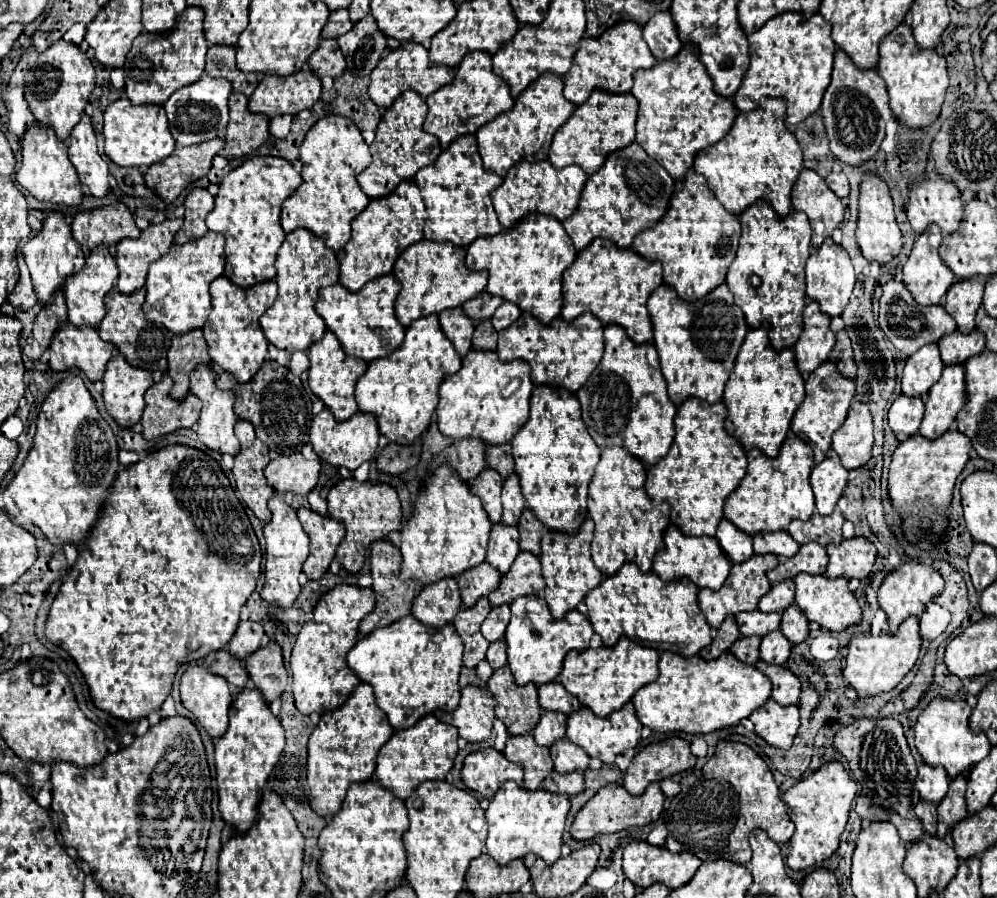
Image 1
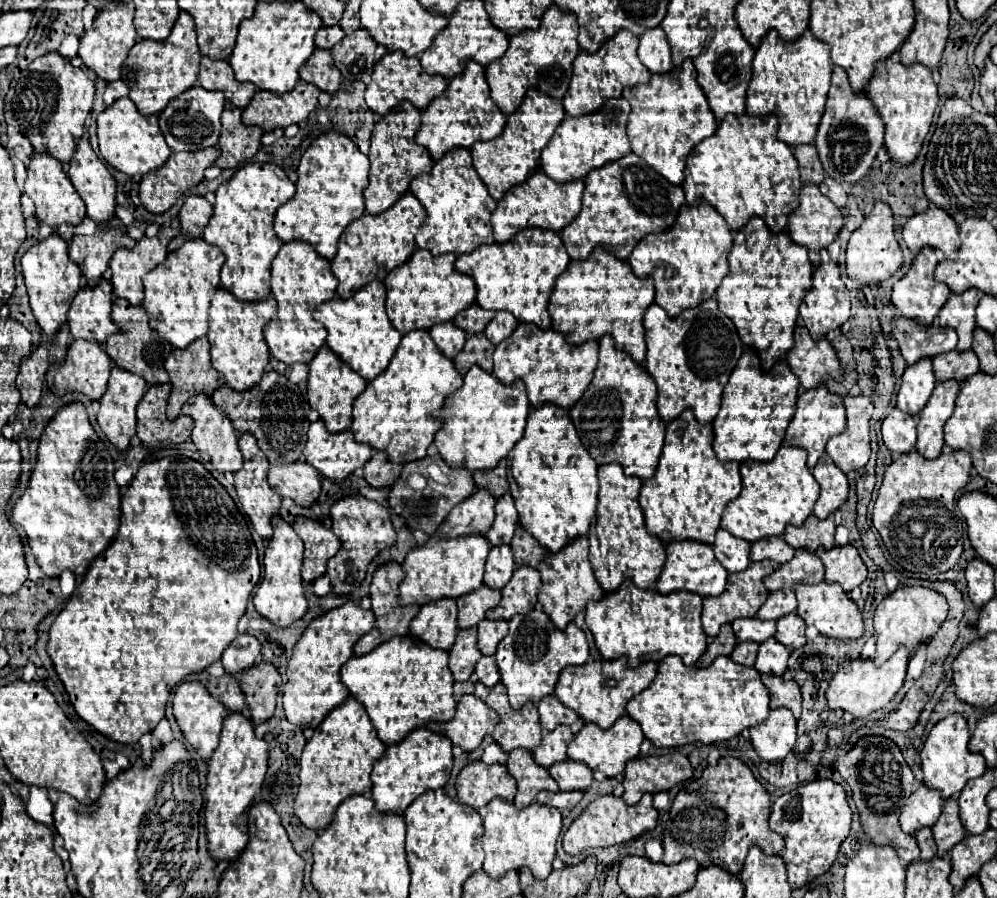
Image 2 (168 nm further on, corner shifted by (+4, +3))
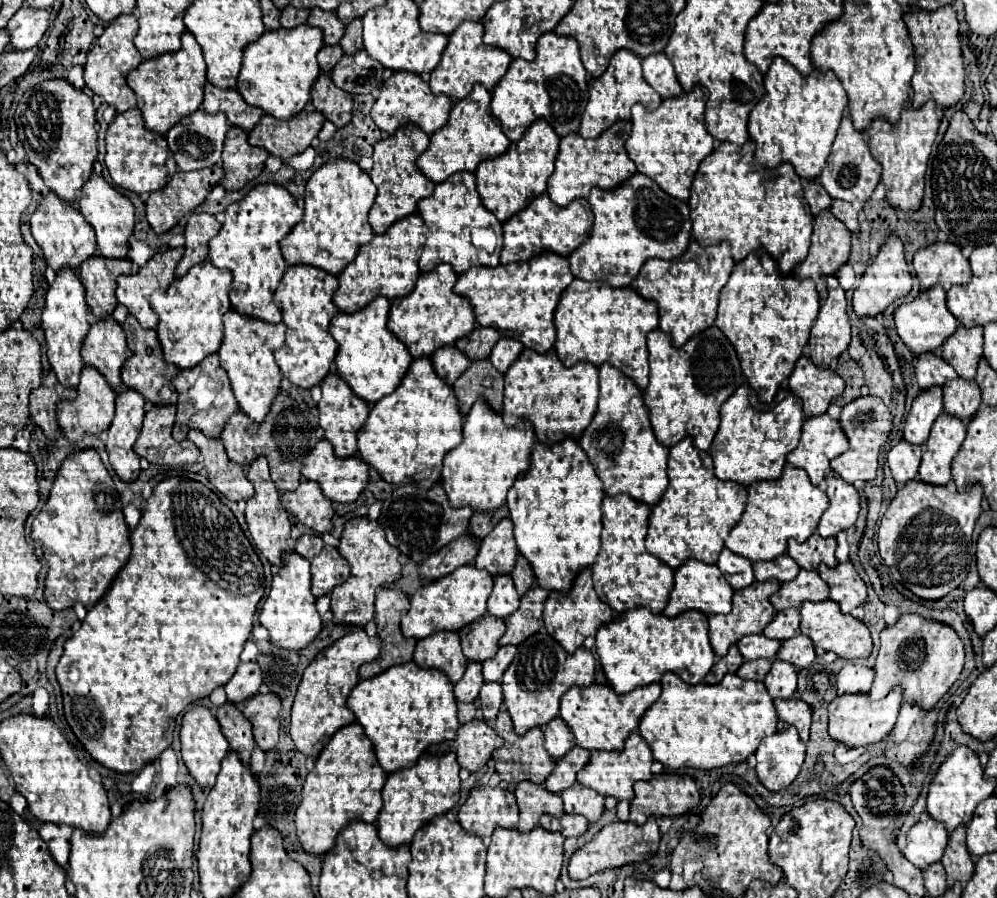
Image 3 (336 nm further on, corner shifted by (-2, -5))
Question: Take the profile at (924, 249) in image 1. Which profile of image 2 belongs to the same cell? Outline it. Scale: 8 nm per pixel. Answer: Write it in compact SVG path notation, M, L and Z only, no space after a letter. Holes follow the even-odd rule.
M924 247L916 255L915 261L909 265L907 273L895 283L893 287L893 303L895 307L899 309L899 313L903 317L909 317L909 319L917 319L917 323L921 325L931 325L935 315L939 313L939 309L943 307L943 303L947 301L949 297L949 291L947 291L947 285L945 283L939 283L934 275L935 267L938 264L938 258L936 250Z

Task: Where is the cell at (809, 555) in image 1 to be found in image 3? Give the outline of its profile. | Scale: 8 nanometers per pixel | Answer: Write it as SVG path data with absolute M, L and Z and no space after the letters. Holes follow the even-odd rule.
M801 569L793 581L783 583L781 589L771 597L771 605L779 613L789 607L799 609L801 603L805 603L805 601L819 603L819 601L827 601L827 599L829 599L829 587L817 575L817 571Z

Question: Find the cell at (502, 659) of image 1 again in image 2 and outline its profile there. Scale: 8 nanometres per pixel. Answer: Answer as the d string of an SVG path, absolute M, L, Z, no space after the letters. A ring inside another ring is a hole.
M483 655L475 667L475 677L483 681L487 687L493 687L499 681L499 669L493 655Z

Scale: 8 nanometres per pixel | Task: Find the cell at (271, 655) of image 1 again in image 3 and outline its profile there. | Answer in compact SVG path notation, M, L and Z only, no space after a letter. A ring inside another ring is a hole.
M255 695L239 705L239 711L251 721L253 725L253 737L259 749L265 753L275 749L279 741L279 711L281 711L281 699L277 695Z

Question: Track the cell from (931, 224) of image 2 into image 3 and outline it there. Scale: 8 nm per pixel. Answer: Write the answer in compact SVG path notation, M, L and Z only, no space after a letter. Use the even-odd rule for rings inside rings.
M933 243L913 257L915 275L921 283L921 289L929 289L937 283L951 287L951 285L965 285L971 279L969 261L963 257L961 249L955 243Z

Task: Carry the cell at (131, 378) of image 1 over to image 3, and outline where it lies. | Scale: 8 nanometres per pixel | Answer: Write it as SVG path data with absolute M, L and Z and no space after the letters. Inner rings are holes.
M125 389L117 395L115 419L107 431L107 453L109 463L115 469L117 477L125 483L135 481L141 473L139 457L133 455L133 443L139 437L141 423L143 423L143 405L145 399L133 391Z

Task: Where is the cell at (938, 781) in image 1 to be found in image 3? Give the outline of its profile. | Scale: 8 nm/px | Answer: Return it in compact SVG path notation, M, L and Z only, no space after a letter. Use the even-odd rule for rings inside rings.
M923 815L923 819L917 825L913 825L907 835L905 857L917 869L923 871L931 863L941 861L945 847L947 847L945 827L937 823L933 817Z

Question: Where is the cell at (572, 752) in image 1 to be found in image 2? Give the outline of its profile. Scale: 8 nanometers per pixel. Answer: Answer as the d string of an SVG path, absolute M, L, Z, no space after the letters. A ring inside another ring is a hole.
M565 759L565 763L553 763L549 773L561 791L587 791L593 783L593 771L583 763L571 763L571 759Z

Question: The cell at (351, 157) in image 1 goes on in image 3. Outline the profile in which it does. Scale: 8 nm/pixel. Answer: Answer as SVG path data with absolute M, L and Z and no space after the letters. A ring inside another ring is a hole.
M333 159L317 169L307 181L305 215L281 241L281 255L287 265L311 265L339 275L357 255L359 247L373 239L367 213L375 203L375 185L357 163Z

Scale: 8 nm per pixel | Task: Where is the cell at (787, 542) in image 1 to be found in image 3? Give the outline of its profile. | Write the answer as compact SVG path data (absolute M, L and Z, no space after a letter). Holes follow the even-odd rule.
M781 555L773 561L761 561L753 565L753 573L757 581L767 581L767 579L777 579L779 583L787 583L797 577L799 565L789 557Z

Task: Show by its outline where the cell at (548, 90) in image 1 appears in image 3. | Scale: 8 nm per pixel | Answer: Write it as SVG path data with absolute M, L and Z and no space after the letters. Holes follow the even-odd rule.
M537 119L523 135L521 141L511 143L511 147L495 157L481 161L475 177L477 177L477 191L481 195L483 205L501 221L505 223L517 211L525 209L537 195L545 193L547 179L553 173L553 163L559 151L559 137L553 127L545 119Z

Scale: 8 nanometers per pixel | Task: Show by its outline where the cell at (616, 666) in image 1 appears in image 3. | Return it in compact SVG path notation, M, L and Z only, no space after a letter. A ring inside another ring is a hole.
M593 683L589 687L571 687L561 699L559 717L573 733L577 747L585 747L587 751L623 751L627 735L637 731L641 715L659 699L659 695L659 683L637 687L627 695L617 695L609 685Z

